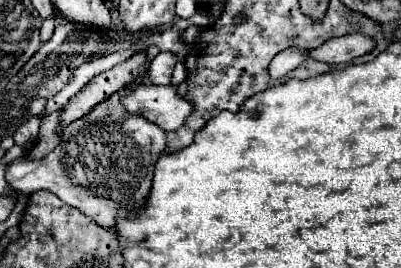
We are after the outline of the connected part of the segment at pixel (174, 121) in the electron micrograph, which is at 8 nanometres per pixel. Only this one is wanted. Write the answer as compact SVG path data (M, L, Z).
M140 85L130 97L126 97L126 101L122 101L122 105L130 113L146 117L164 131L178 129L194 111L194 103L186 99L186 95L180 95L174 85Z

